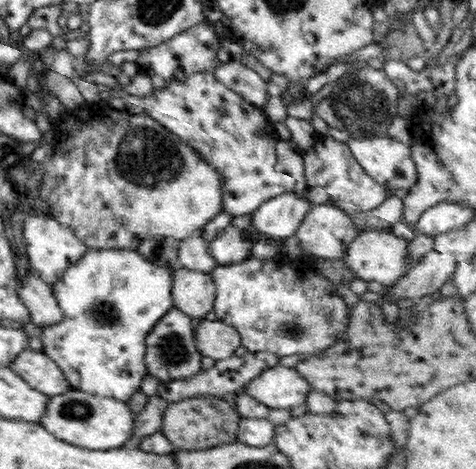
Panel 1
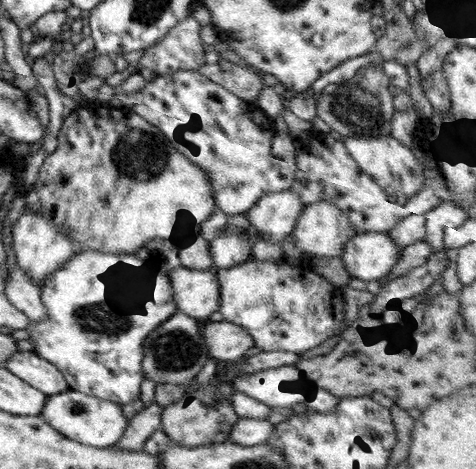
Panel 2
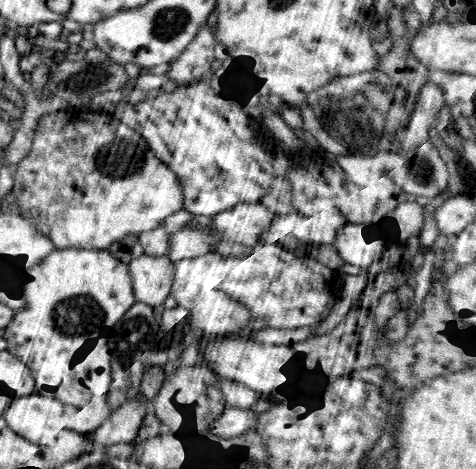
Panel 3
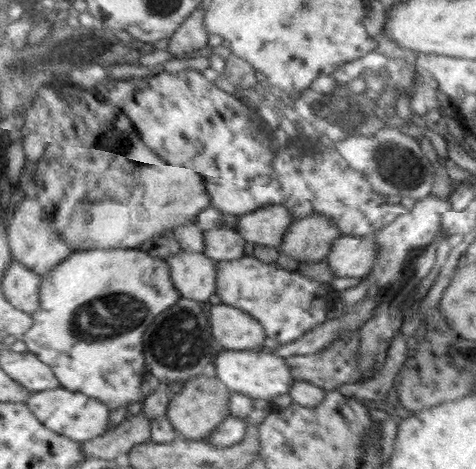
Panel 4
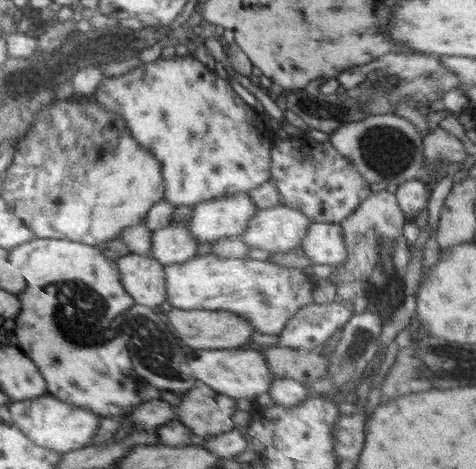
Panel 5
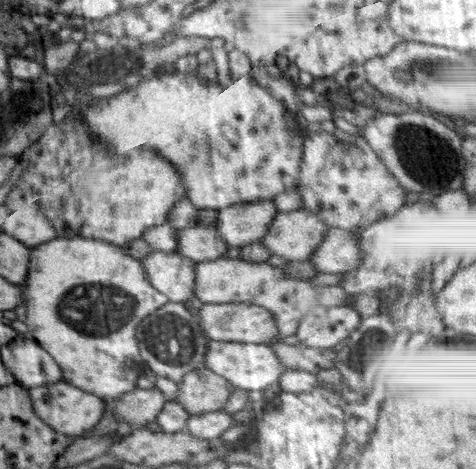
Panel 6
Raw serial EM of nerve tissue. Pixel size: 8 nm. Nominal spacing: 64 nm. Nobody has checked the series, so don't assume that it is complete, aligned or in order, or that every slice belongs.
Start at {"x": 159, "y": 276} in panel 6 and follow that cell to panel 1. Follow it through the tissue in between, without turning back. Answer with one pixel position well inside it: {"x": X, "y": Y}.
{"x": 194, "y": 293}

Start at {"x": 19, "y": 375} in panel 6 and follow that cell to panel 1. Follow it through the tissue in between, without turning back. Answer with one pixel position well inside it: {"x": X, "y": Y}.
{"x": 34, "y": 367}

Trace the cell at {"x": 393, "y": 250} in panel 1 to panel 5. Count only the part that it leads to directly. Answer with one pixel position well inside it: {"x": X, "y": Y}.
{"x": 325, "y": 243}

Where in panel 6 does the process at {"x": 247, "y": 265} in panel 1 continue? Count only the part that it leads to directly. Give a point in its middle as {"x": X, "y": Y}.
{"x": 227, "y": 281}

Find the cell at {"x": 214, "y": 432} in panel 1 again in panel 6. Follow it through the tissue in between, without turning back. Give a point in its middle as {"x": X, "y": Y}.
{"x": 200, "y": 391}

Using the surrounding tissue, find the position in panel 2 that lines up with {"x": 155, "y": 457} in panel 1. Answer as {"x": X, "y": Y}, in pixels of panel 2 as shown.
{"x": 152, "y": 455}

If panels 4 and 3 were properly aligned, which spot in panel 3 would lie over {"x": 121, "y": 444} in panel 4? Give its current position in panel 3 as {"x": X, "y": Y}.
{"x": 113, "y": 436}

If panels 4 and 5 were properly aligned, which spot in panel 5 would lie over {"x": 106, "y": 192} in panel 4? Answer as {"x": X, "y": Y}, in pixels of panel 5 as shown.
{"x": 72, "y": 195}

